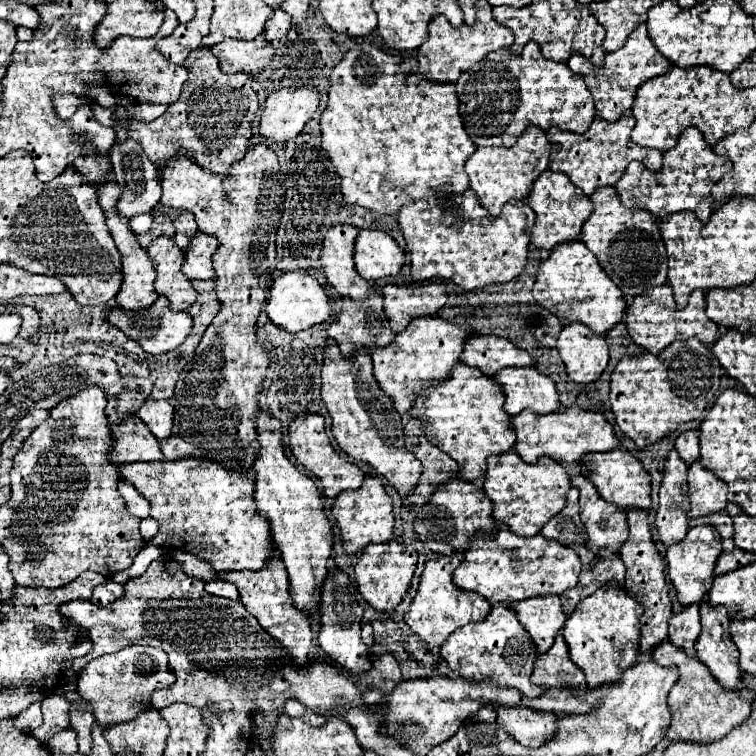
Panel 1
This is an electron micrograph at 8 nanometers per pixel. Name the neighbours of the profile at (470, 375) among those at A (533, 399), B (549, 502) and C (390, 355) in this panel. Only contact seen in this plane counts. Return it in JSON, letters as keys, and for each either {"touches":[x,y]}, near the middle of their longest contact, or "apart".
{"A":{"touches":[503,394]},"B":{"touches":[494,454]},"C":{"touches":[432,385]}}

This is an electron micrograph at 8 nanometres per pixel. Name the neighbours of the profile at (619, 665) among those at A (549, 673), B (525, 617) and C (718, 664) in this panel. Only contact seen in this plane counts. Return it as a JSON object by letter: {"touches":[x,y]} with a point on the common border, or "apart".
{"A":{"touches":[572,660]},"B":{"touches":[563,624]},"C":"apart"}

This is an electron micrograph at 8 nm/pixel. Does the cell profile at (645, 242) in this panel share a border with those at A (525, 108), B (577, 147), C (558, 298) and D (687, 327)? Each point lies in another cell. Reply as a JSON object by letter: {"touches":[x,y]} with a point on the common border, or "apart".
{"A":"apart","B":{"touches":[601,186]},"C":{"touches":[601,267]},"D":{"touches":[650,288]}}

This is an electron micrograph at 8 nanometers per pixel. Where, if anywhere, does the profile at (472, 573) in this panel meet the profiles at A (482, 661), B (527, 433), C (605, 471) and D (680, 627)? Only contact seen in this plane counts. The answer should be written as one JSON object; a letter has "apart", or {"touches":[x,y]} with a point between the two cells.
{"A":{"touches":[499,602]},"B":"apart","C":"apart","D":"apart"}

